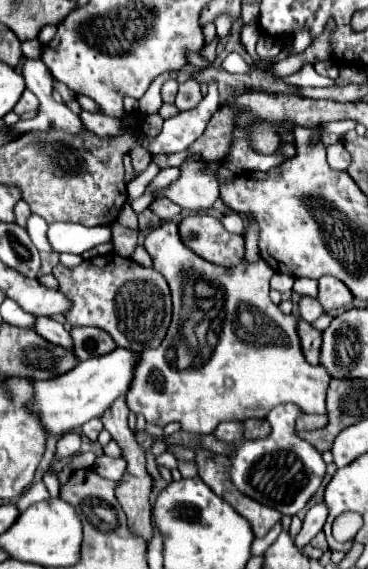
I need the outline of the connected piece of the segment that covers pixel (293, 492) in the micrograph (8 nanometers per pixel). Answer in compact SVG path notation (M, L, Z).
M285 404L277 406L271 410L267 420L271 422L271 436L269 438L259 438L259 440L241 440L243 438L243 424L241 422L223 422L217 426L215 436L223 442L241 442L237 452L231 456L231 476L233 484L237 486L239 492L245 496L271 506L279 510L281 514L297 514L319 490L327 464L323 462L321 454L305 440L295 436L295 420L301 414L301 410L295 404Z

